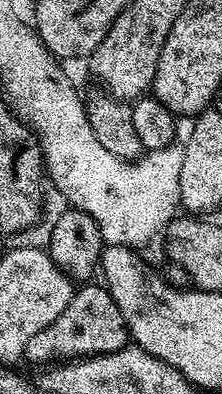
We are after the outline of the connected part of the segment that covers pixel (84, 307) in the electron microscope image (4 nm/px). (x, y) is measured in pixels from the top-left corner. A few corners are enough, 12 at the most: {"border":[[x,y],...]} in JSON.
{"border":[[105,286],[75,290],[25,358],[53,365],[127,346]]}

